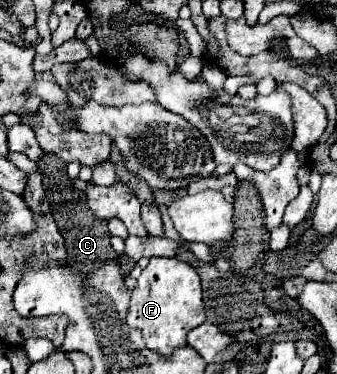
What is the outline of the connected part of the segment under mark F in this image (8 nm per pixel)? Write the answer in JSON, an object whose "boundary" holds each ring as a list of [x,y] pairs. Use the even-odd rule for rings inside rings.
{"boundary":[[[151,258],[149,266],[141,272],[139,280],[137,280],[137,286],[133,290],[133,296],[131,296],[131,306],[129,306],[129,314],[127,314],[127,324],[131,328],[137,328],[141,330],[143,334],[143,340],[145,340],[145,346],[149,350],[155,350],[163,356],[169,356],[175,348],[179,346],[185,346],[185,338],[187,338],[187,332],[193,330],[195,326],[203,324],[205,322],[205,308],[203,308],[203,298],[201,298],[201,280],[199,280],[199,274],[197,270],[179,260],[179,258]]]}

